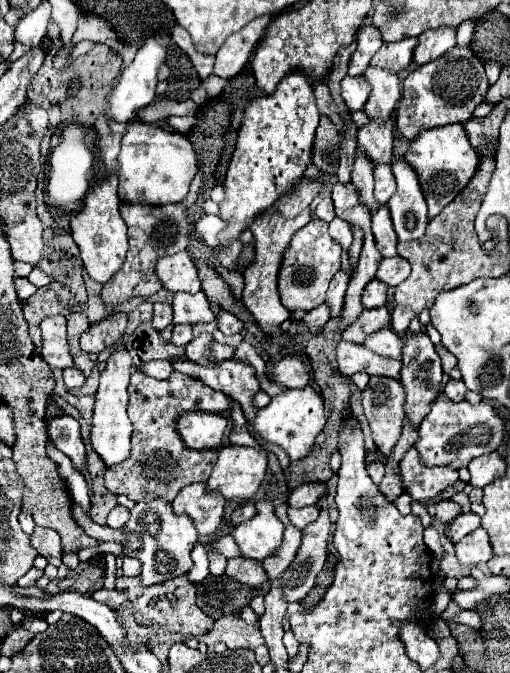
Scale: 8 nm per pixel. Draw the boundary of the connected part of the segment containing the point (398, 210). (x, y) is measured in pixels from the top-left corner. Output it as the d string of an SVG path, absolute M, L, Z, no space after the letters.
M405 160L395 162L391 170L397 180L397 192L387 206L391 210L395 232L401 242L421 238L427 226L427 202L419 188L417 174Z

